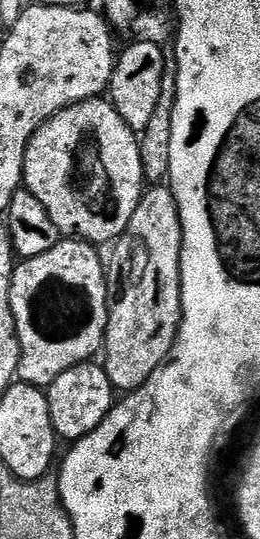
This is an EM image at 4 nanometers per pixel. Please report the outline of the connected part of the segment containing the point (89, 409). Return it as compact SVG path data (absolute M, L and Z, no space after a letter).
M99 362L78 364L55 381L47 385L47 401L49 402L49 418L53 422L53 430L60 441L74 442L85 438L111 413L117 400L116 389L111 387L106 367Z

